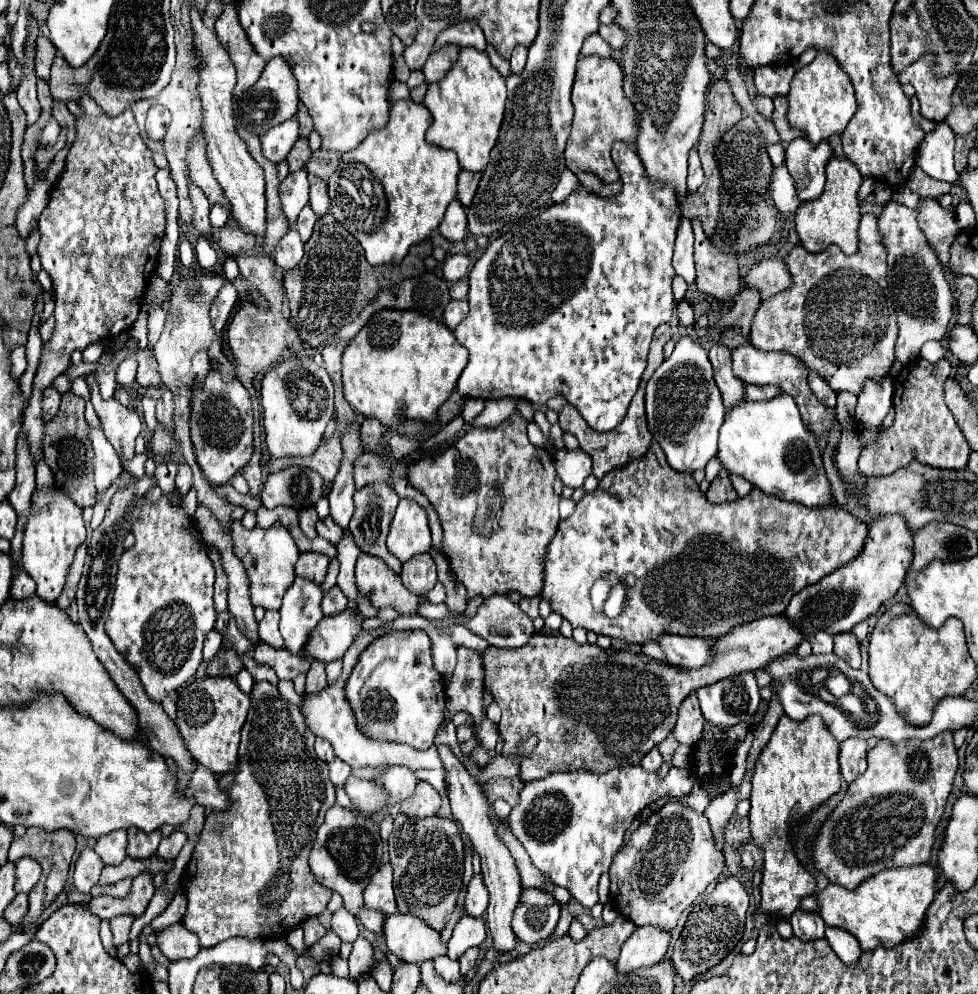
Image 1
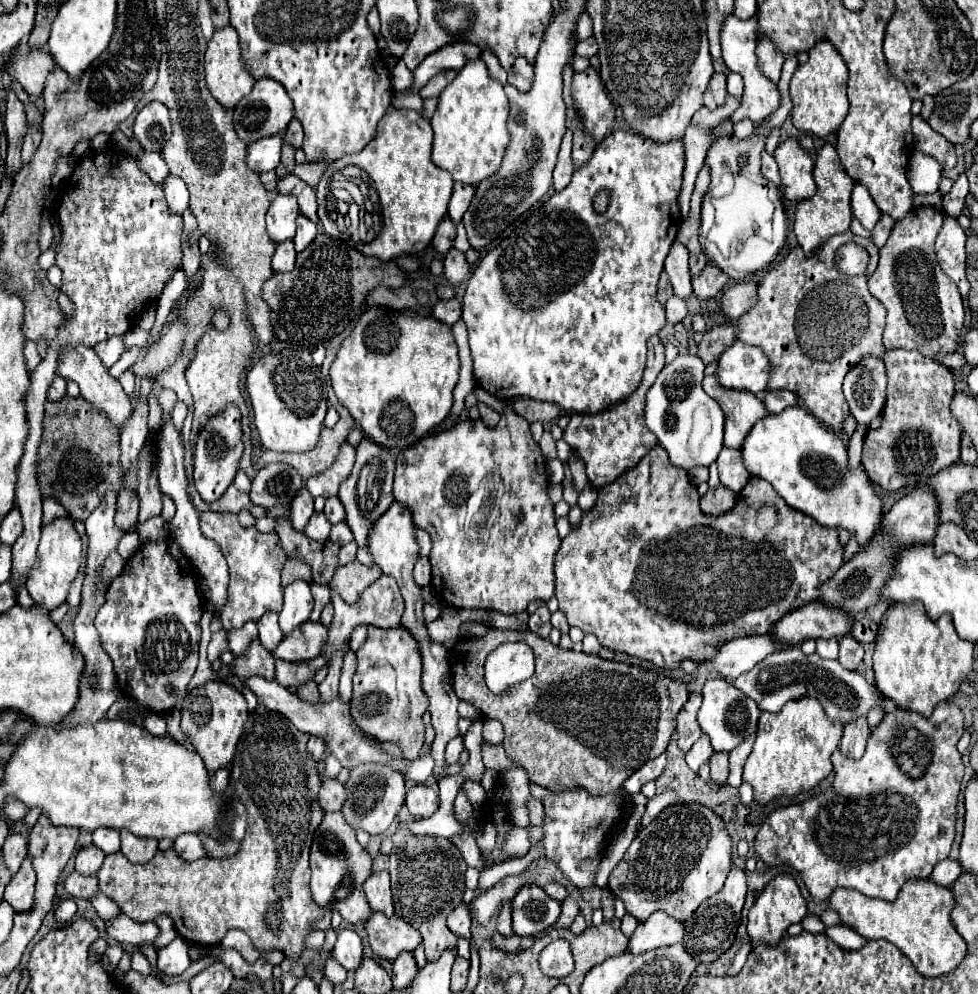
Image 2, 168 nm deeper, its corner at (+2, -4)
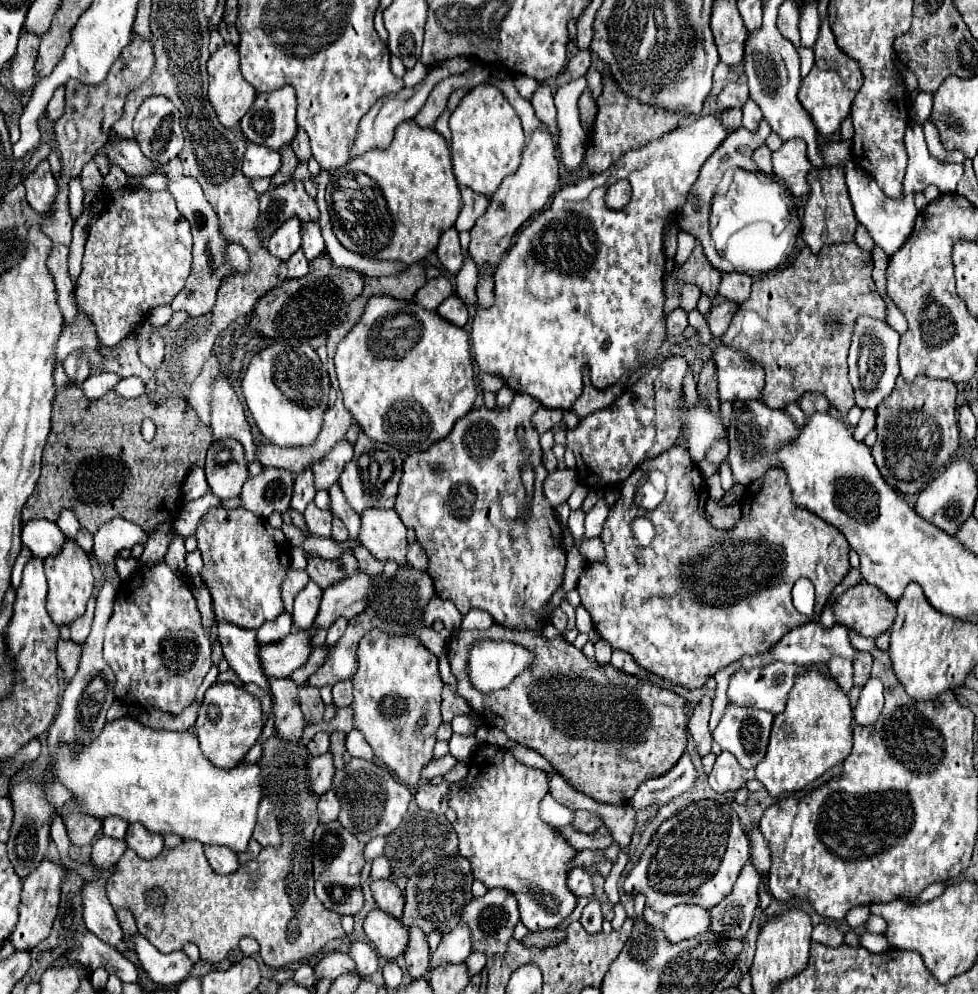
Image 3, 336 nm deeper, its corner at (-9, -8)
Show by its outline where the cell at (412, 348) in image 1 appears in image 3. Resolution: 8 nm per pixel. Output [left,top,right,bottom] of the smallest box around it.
[335,296,477,454]

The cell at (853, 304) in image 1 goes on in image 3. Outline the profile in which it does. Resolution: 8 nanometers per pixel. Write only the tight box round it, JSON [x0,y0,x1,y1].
[721,242,885,416]

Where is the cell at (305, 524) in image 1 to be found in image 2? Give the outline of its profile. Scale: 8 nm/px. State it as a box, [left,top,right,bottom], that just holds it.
[290,488,314,530]

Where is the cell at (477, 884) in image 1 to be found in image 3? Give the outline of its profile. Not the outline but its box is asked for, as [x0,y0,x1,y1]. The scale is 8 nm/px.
[429,924,471,972]

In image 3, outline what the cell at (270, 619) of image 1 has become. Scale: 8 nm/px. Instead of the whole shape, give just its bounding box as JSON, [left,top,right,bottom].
[257,612,291,644]

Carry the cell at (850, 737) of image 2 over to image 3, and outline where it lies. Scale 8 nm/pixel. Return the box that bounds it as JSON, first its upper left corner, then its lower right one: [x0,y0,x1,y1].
[853,678,883,726]

